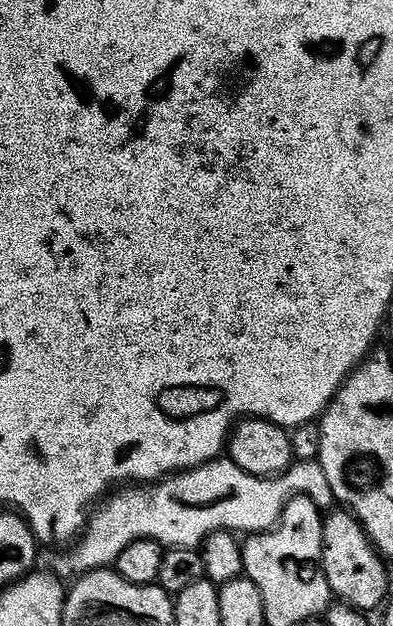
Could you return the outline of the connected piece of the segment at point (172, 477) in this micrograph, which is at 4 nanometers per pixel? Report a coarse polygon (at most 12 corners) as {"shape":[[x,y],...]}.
{"shape":[[228,456],[109,493],[56,570],[109,567],[138,538],[194,548],[331,505],[318,461],[257,478]]}

